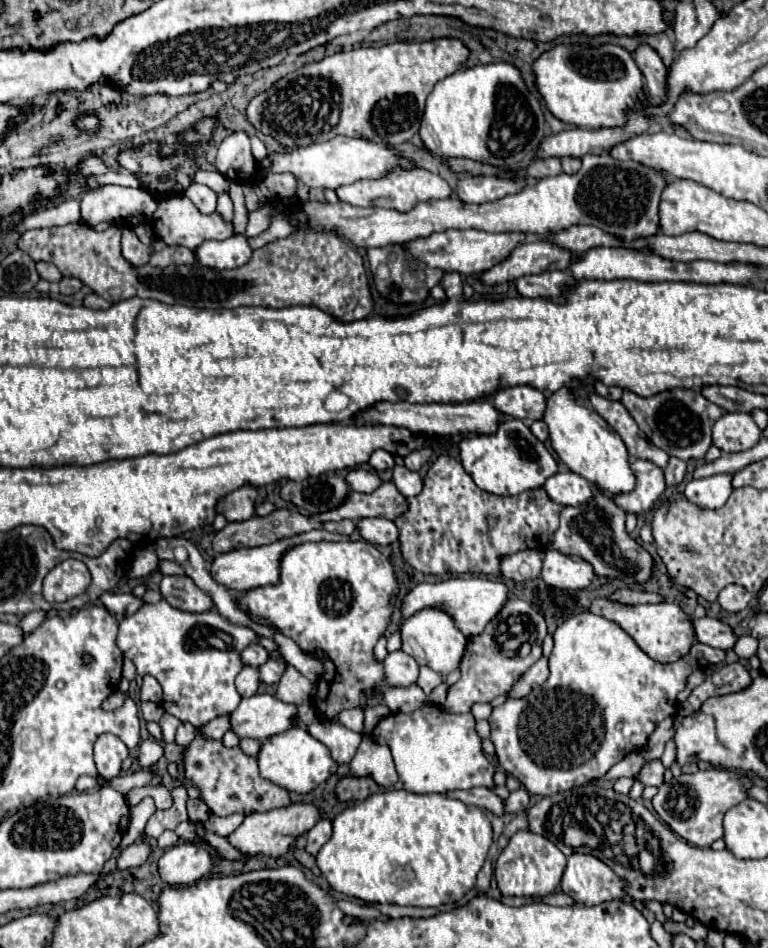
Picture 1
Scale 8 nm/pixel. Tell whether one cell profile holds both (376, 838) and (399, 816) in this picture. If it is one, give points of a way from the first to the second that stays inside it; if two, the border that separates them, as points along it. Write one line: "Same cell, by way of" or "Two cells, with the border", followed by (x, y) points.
Same cell, by way of (386, 821)

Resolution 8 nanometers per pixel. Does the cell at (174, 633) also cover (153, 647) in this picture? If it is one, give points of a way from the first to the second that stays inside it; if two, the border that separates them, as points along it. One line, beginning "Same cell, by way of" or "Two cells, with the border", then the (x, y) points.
Same cell, by way of (152, 635)

